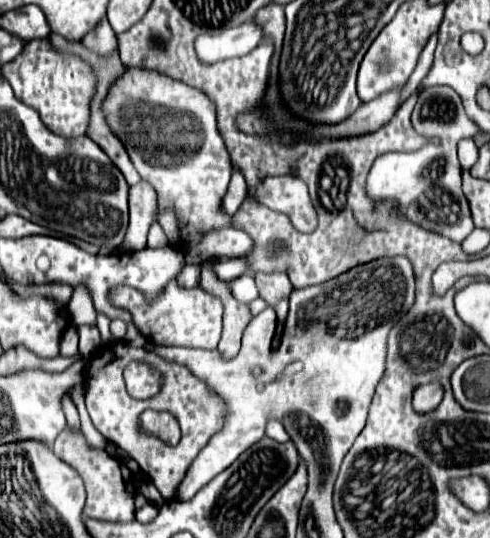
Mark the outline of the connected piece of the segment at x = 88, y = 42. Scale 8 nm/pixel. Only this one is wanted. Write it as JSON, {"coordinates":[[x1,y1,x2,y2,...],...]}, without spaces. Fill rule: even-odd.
{"coordinates":[[102,19,100,25,94,31,90,31,90,35,82,39,82,45,88,51,94,51,96,55,110,55,112,51,116,51,116,35,108,19]]}

